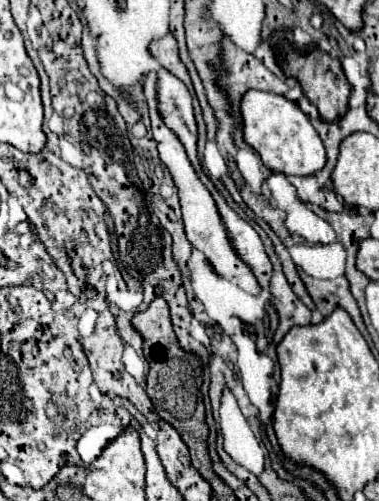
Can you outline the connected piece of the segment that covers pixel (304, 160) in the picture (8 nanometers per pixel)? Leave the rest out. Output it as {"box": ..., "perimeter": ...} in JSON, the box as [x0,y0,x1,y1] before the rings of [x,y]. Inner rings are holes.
{"box":[239,91,325,175],"perimeter":[[[247,91],[239,101],[243,119],[243,139],[259,155],[265,167],[283,175],[311,175],[325,165],[325,147],[309,117],[283,95],[267,91]]]}

